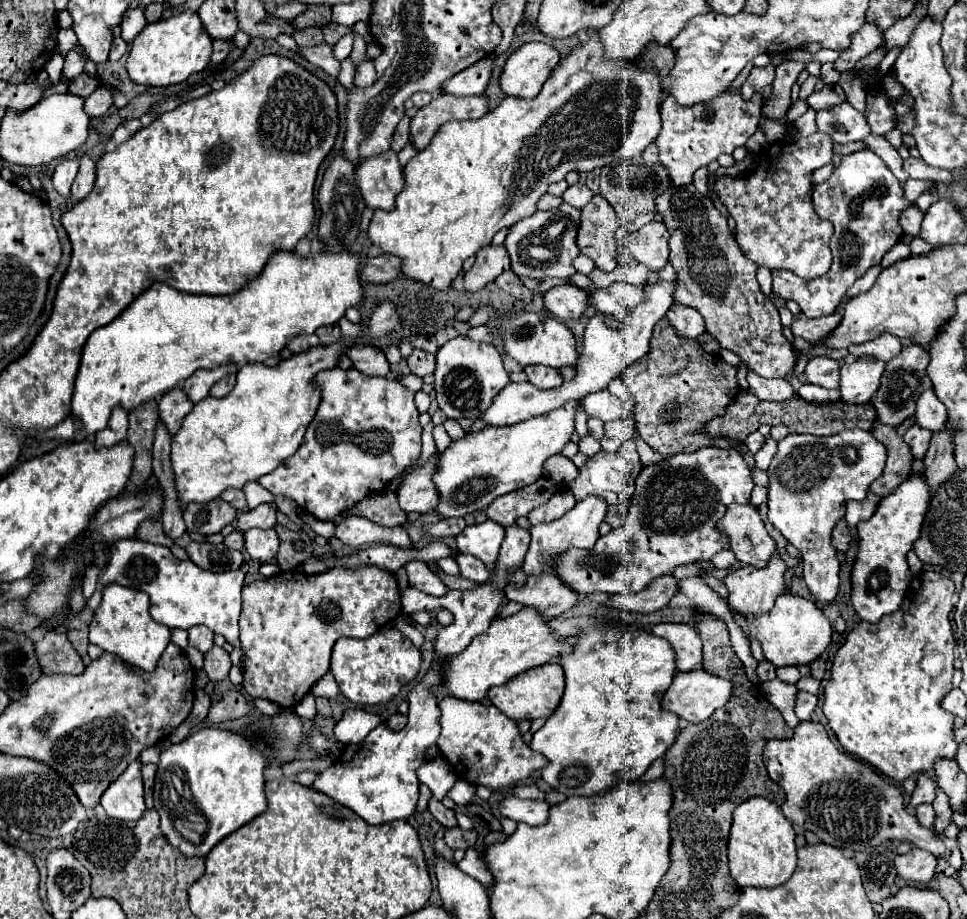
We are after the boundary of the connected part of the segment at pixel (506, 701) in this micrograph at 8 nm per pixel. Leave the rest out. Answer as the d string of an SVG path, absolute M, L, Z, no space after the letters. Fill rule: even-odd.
M546 663L540 665L536 669L528 669L520 675L516 675L514 679L510 679L504 685L498 687L490 687L488 691L488 699L494 707L498 707L504 715L508 715L514 721L520 719L538 719L538 717L550 717L554 713L554 709L558 707L560 699L564 693L564 669L560 663Z

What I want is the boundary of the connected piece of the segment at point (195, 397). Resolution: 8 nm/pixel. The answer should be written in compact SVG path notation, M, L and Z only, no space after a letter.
M220 365L220 367L216 367L216 369L200 369L200 371L196 371L192 377L188 377L188 379L184 381L182 391L186 393L186 397L188 397L192 403L198 403L200 399L208 397L210 387L212 387L218 379L222 379L222 377L234 373L234 371L236 371L236 365Z

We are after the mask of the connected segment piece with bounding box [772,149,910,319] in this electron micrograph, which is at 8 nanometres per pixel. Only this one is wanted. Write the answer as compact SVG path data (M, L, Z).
M868 149L844 155L842 163L834 169L830 179L816 185L812 195L816 213L834 225L830 239L834 261L830 271L814 281L804 281L784 269L772 271L772 291L786 301L796 301L802 313L810 319L832 315L842 303L848 287L870 267L878 265L882 257L902 239L904 231L898 223L898 217L906 207L910 207L900 181L888 171L888 167L884 167L882 159Z

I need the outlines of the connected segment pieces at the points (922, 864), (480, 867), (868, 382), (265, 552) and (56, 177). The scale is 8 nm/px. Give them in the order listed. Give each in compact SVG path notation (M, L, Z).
M914 847L910 853L898 855L894 865L896 865L896 871L902 879L916 881L916 883L928 883L934 877L936 861L938 859L930 851Z
M470 849L470 851L466 851L466 855L464 855L464 859L458 863L458 867L464 871L464 873L468 873L470 877L474 877L476 881L480 881L484 887L492 887L492 875L490 875L490 871L488 871L488 867L484 865L484 861L480 859L480 853L476 851L476 849Z
M852 361L840 367L840 395L846 403L868 403L880 387L882 361Z
M248 529L244 535L244 549L252 559L272 561L278 551L278 535L274 529Z
M64 159L64 161L56 167L56 171L54 171L54 175L52 175L52 183L54 183L56 191L58 191L64 199L68 199L68 195L70 195L70 187L72 187L72 181L74 181L76 173L78 173L78 159Z

